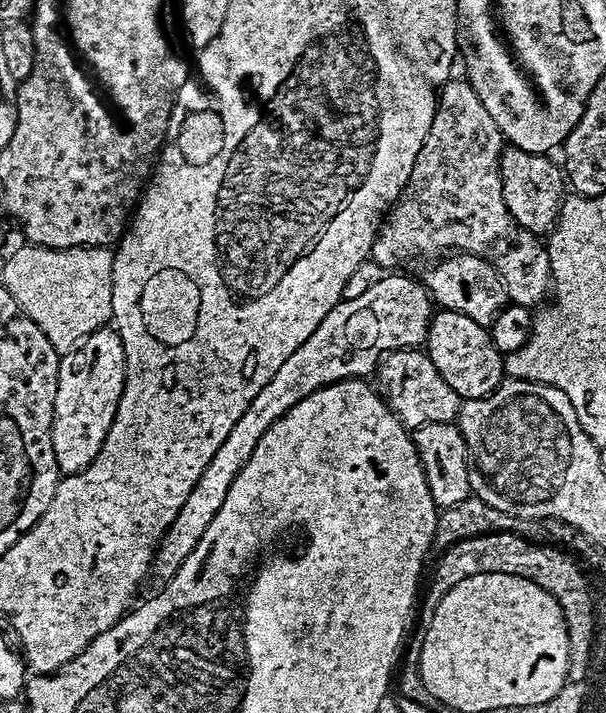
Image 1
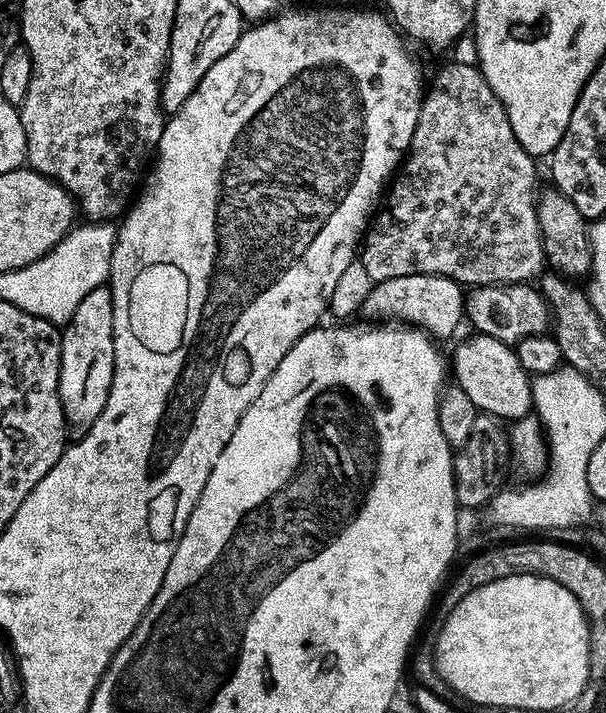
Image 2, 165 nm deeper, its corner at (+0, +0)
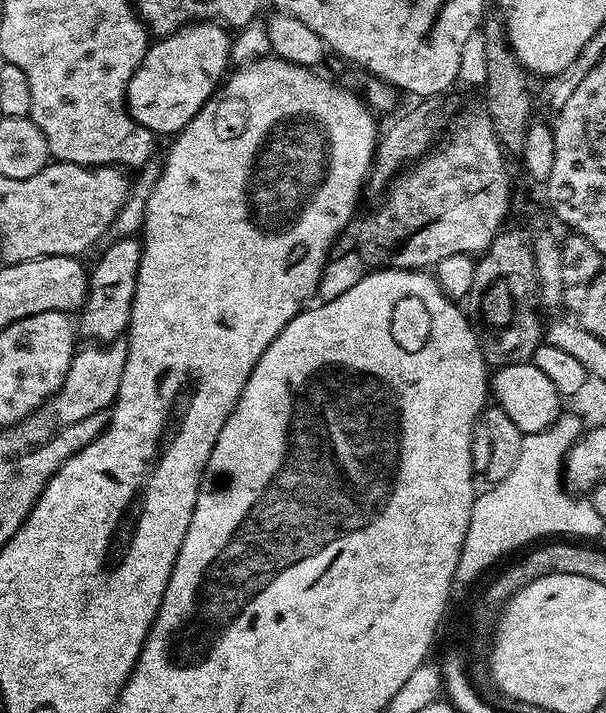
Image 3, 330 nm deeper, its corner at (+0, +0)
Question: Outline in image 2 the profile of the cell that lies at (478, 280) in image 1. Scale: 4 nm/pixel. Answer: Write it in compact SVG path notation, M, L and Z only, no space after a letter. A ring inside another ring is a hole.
M487 284L472 288L464 297L467 323L473 324L481 336L498 338L498 342L514 346L522 338L545 335L552 328L552 311L540 294L539 287L527 284Z

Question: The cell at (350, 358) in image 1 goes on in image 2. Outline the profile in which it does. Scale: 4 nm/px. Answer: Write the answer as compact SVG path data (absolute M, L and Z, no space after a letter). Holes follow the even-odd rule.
M406 274L402 278L390 278L373 283L370 294L366 298L362 309L363 315L376 322L399 322L409 326L421 328L429 336L437 341L443 342L447 336L452 336L460 328L460 323L465 323L464 297L465 289L458 282L454 282L445 276L435 276L434 274Z

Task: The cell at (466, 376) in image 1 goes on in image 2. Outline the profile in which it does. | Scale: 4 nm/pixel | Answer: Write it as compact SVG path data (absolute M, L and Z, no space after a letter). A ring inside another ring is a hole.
M471 335L450 356L450 372L455 387L466 390L470 402L474 402L481 413L497 417L501 421L511 422L529 415L533 411L532 381L522 362L518 362L515 347L498 342L498 338Z

